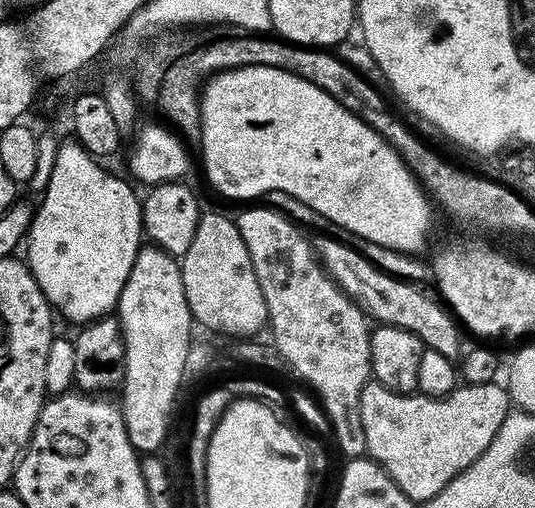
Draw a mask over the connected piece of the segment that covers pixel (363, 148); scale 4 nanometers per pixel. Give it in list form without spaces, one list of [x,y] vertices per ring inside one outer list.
[[[244,66],[234,70],[222,70],[220,74],[213,75],[206,81],[200,95],[201,100],[201,142],[199,152],[205,161],[205,174],[209,177],[209,182],[225,198],[253,198],[249,200],[261,200],[267,192],[287,192],[288,196],[295,196],[296,200],[301,200],[303,204],[309,205],[319,212],[321,216],[327,216],[335,224],[339,224],[347,232],[359,236],[365,240],[371,240],[383,248],[398,250],[404,254],[414,256],[424,255],[425,245],[429,242],[429,233],[433,230],[433,210],[434,203],[424,186],[417,180],[417,175],[409,169],[409,166],[395,152],[387,140],[383,140],[381,131],[373,130],[359,116],[355,116],[335,96],[323,92],[311,80],[303,80],[303,76],[295,76],[283,68],[271,68],[270,66]]]

